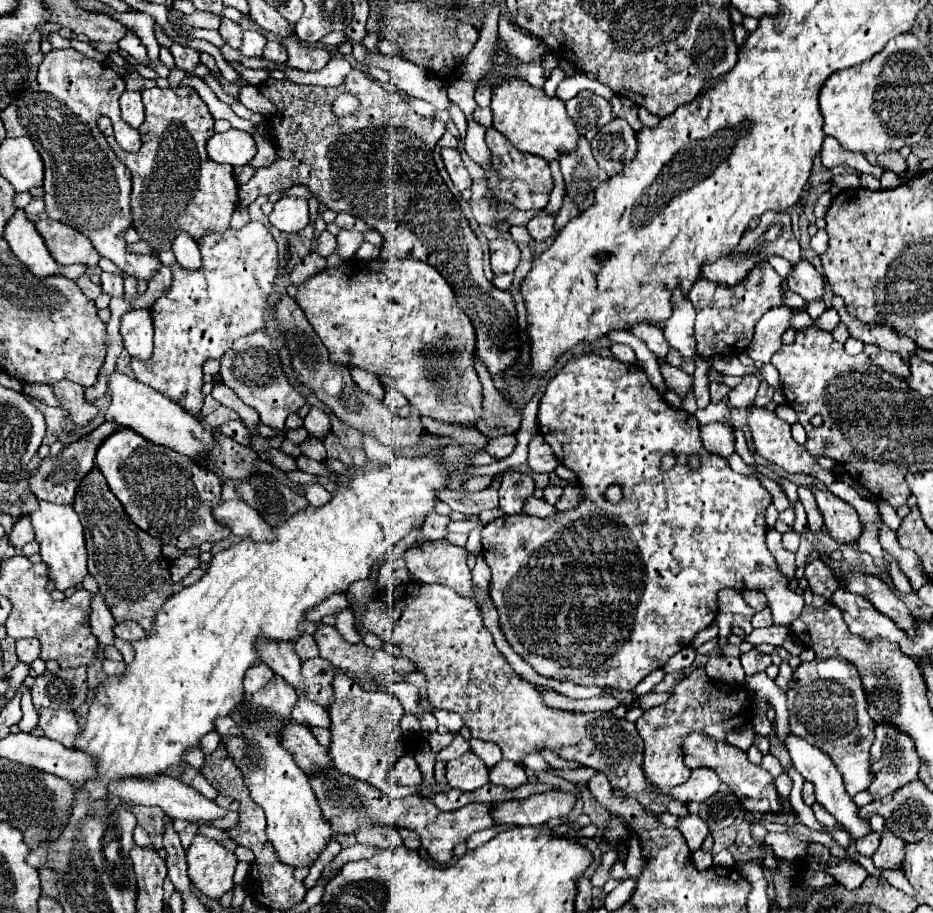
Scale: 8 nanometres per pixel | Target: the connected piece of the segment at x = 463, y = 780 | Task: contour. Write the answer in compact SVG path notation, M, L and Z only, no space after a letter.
M470 752L448 762L446 780L452 788L458 788L462 792L474 792L488 782L488 768L474 752Z

